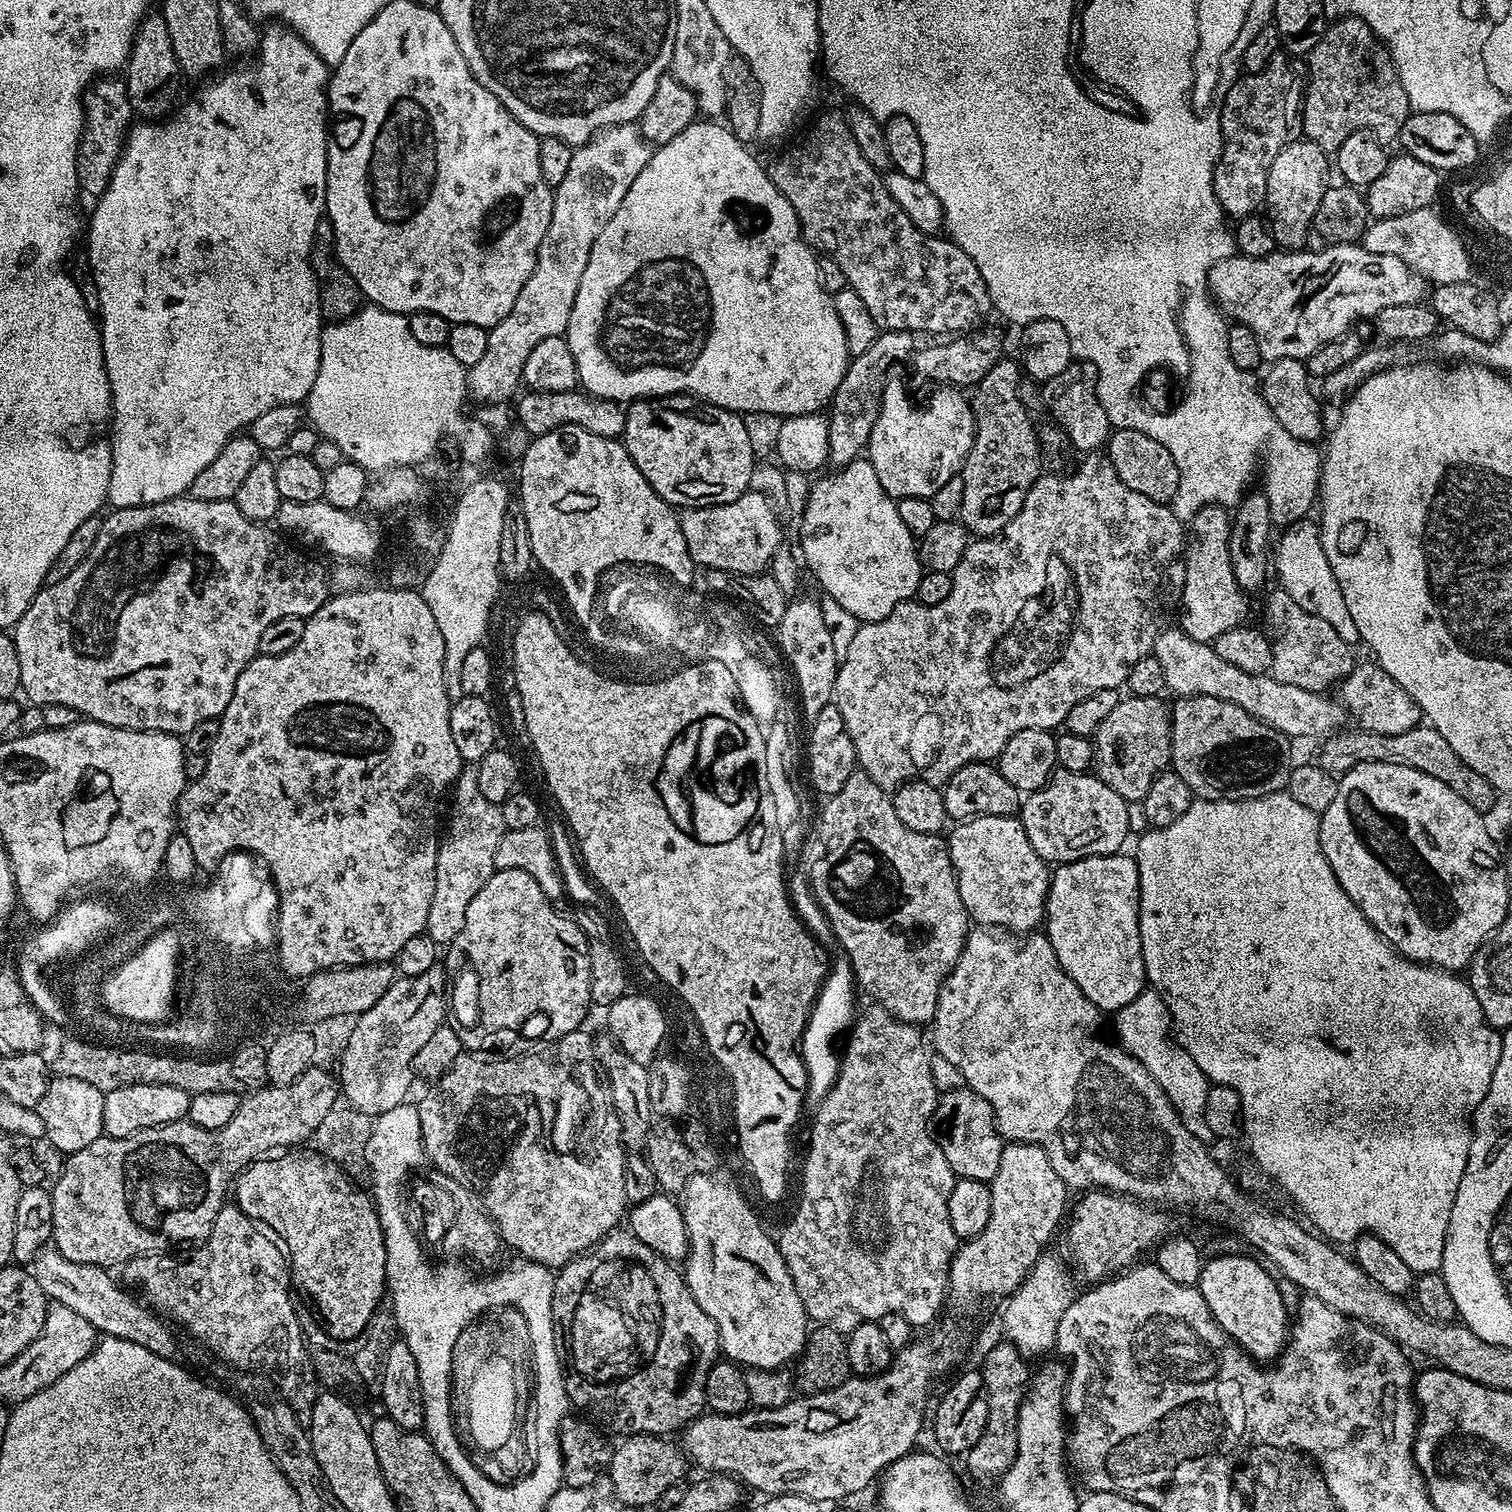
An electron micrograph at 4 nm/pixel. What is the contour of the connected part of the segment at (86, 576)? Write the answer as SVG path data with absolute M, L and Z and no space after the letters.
M185 494L157 504L118 508L109 513L108 517L103 517L98 538L94 538L94 546L90 546L90 554L86 554L86 558L82 558L82 562L78 562L66 578L45 583L32 599L26 614L22 614L14 626L20 688L32 704L61 703L97 724L132 728L135 732L171 732L173 736L183 737L184 733L194 730L198 722L223 716L242 670L246 670L248 663L256 659L258 638L262 638L262 630L266 630L270 622L278 622L278 618L287 616L307 618L330 599L328 576L323 566L303 556L298 549L291 548L287 544L289 541L275 527L246 518L242 510L238 510L235 500L195 500L192 495Z

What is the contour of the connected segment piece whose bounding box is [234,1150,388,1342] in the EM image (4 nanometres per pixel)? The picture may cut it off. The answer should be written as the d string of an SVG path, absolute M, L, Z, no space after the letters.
M288 1150L253 1160L234 1181L234 1203L261 1225L268 1226L271 1220L280 1223L279 1239L286 1245L290 1257L290 1280L295 1291L311 1305L315 1319L332 1339L347 1342L356 1335L359 1337L369 1327L367 1324L371 1322L380 1299L385 1299L388 1279L384 1231L376 1205L365 1189L363 1192L355 1188L347 1173L320 1152L300 1151L304 1150Z

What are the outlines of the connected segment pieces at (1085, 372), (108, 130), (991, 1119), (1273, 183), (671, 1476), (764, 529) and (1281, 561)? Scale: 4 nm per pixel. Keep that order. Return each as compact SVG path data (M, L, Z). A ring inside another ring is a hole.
M1073 362L1062 374L1043 385L1042 392L1046 397L1047 411L1052 411L1055 423L1064 433L1065 441L1080 451L1080 454L1092 454L1107 445L1110 425L1106 418L1106 410L1096 393L1098 377L1096 367L1087 362Z
M97 78L84 89L84 118L80 129L80 145L76 151L76 177L80 192L89 192L92 198L99 198L110 186L110 178L116 163L124 154L124 146L134 124L132 103L128 97L128 86L123 79Z
M965 1086L945 1092L936 1101L935 1127L938 1129L938 1143L950 1170L961 1180L982 1180L991 1182L998 1174L998 1162L1002 1158L1005 1141L996 1126L996 1115L977 1092Z
M1296 138L1293 139L1292 143L1285 146L1285 148L1280 151L1278 154L1278 158L1274 158L1274 162L1270 166L1270 170L1268 171L1268 177L1266 178L1266 194L1264 195L1264 204L1266 205L1266 209L1268 208L1268 212L1266 211L1266 219L1269 224L1272 225L1272 229L1274 230L1274 238L1276 239L1277 245L1281 249L1284 250L1300 250L1305 247L1304 239L1307 238L1308 232L1310 236L1310 229L1312 228L1312 219L1314 218L1314 214L1318 210L1318 202L1322 202L1322 194L1328 187L1330 187L1330 180L1328 180L1328 168L1330 172L1330 156L1329 153L1324 152L1319 148L1313 140L1309 140L1307 138Z
M637 1434L621 1439L621 1444L617 1443L612 1450L612 1463L606 1469L606 1475L612 1479L614 1494L624 1504L629 1504L632 1509L640 1510L647 1504L655 1505L662 1494L666 1494L666 1490L670 1490L670 1486L681 1483L685 1478L684 1464L686 1465L686 1456L679 1447L676 1448L671 1444L671 1439L662 1436L645 1436Z
M749 490L734 502L715 504L705 508L685 508L679 513L682 538L686 538L686 546L693 560L701 569L713 568L722 570L737 577L755 576L763 573L771 565L773 556L782 547L780 541L780 520L776 508L773 507L767 495Z
M1305 518L1297 524L1287 525L1284 532L1279 533L1274 544L1274 576L1279 587L1285 588L1302 606L1302 610L1310 610L1322 622L1330 622L1334 630L1338 630L1338 638L1342 638L1350 646L1361 643L1358 626L1354 626L1354 618L1350 618L1350 609L1346 607L1346 598L1342 598L1342 586L1338 586L1338 578L1334 578L1334 570L1330 570L1330 562L1326 562L1326 550L1320 541L1319 523Z

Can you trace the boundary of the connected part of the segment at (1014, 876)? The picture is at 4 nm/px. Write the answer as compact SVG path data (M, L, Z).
M977 814L955 825L957 828L946 836L950 862L956 871L958 894L966 906L969 917L980 926L999 926L1001 929L1027 934L1045 923L1044 903L1048 900L1049 865L1030 846L1026 830L1015 815L990 816Z

